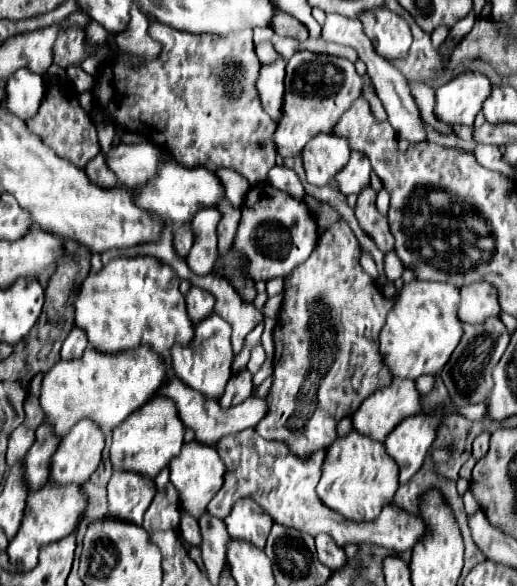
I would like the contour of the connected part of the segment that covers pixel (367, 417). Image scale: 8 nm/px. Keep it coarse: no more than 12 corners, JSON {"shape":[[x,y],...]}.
{"shape":[[393,379],[353,413],[353,429],[383,443],[423,411],[415,381]]}

